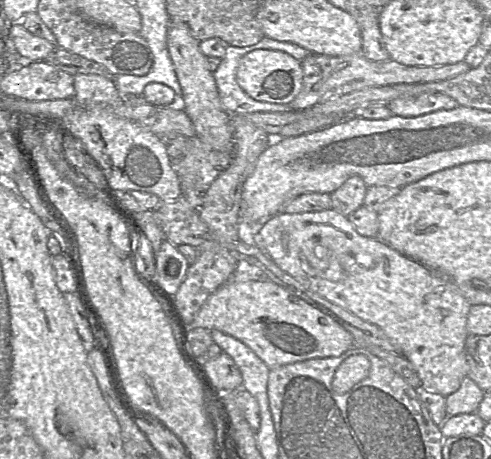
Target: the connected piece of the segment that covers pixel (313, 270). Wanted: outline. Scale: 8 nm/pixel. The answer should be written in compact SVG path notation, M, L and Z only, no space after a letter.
M332 208L303 213L278 212L260 224L255 245L307 289L381 329L414 366L425 389L447 397L468 376L465 342L469 336L467 318L471 304L452 280L435 274L378 238L360 235L346 216Z

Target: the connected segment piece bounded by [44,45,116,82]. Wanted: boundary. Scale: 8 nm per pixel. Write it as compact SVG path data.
M58 45L48 54L44 61L72 76L77 74L95 74L113 82L116 76L110 73L103 65L67 51Z

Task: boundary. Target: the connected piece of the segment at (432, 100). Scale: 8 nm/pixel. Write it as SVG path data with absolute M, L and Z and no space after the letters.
M425 93L415 98L399 98L387 105L392 114L402 117L416 117L438 110L452 110L458 106L455 99L440 93Z

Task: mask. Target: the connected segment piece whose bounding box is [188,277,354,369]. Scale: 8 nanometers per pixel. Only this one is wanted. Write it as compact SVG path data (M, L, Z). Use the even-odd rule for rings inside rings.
M230 277L200 308L188 328L219 330L247 345L270 369L315 358L336 357L354 347L353 335L331 316L269 280L235 281Z

